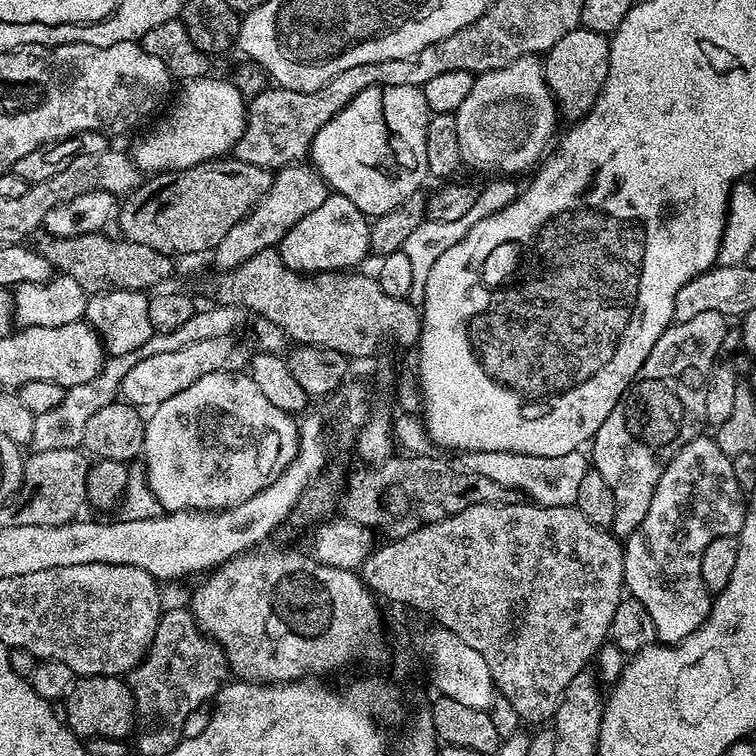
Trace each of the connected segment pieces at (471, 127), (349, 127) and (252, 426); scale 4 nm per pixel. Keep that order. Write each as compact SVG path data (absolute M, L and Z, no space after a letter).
M535 55L520 56L506 66L479 73L474 86L470 86L466 102L462 102L454 115L461 161L467 167L469 164L472 168L492 172L488 174L512 174L508 172L531 169L557 135L556 99L544 80L544 65Z
M370 86L358 94L345 108L338 110L314 138L310 149L310 163L324 178L324 183L335 195L350 198L364 215L375 218L394 210L410 194L421 191L423 180L429 179L426 162L426 134L430 113L426 106L423 87Z
M228 371L211 372L206 374L206 378L198 378L198 382L194 382L194 386L186 386L186 390L182 390L182 394L174 394L174 398L166 398L166 402L155 405L150 412L152 417L150 415L147 417L142 461L144 460L144 468L148 471L148 488L152 491L153 498L164 507L161 509L165 513L193 510L214 512L222 508L238 506L242 502L246 502L246 498L254 498L254 494L258 494L263 488L270 486L284 473L286 466L290 466L290 462L296 457L296 451L300 445L297 417L274 406L274 402L270 402L270 398L266 398L266 394L262 394L262 390L258 390L258 386L254 386L251 376L243 371L240 371L241 373Z

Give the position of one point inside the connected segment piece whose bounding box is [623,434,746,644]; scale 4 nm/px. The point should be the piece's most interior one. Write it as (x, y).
(697, 499)

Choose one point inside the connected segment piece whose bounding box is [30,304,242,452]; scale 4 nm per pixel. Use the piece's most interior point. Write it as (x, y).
(61, 428)

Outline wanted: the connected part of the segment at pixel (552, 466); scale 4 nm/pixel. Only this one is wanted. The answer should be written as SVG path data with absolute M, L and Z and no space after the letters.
M583 451L558 454L554 458L527 456L517 452L465 452L459 457L459 467L465 472L483 474L517 493L525 492L529 501L550 506L572 506L578 498L582 478L590 471L590 460Z

